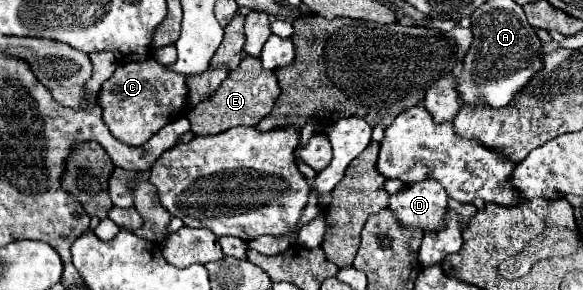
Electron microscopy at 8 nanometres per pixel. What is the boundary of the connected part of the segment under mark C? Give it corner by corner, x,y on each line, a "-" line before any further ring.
152,57
146,61
118,65
114,75
102,85
100,107
102,119
112,135
126,145
144,145
154,133
158,133
170,121
182,117
188,109
186,77
172,73
172,69
160,65

